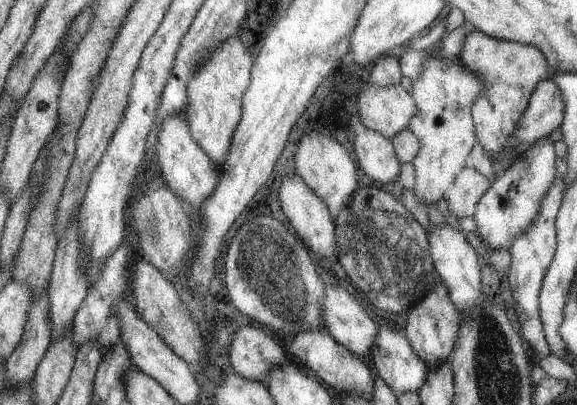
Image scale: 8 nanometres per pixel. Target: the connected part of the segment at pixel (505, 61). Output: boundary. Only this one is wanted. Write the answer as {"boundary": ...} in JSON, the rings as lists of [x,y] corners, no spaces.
{"boundary":[[[477,30],[467,34],[457,56],[459,56],[459,64],[473,71],[484,84],[484,93],[472,102],[472,122],[475,126],[477,142],[481,145],[483,152],[487,154],[492,167],[493,163],[497,163],[496,168],[501,170],[496,169],[495,174],[501,174],[501,172],[508,169],[518,159],[518,154],[521,154],[521,148],[514,149],[509,147],[506,149],[509,146],[508,138],[512,137],[513,131],[516,128],[516,122],[523,116],[523,112],[528,106],[528,101],[531,100],[533,89],[536,88],[536,85],[541,80],[550,75],[548,62],[544,54],[537,50],[537,47],[515,41],[496,39]]]}

